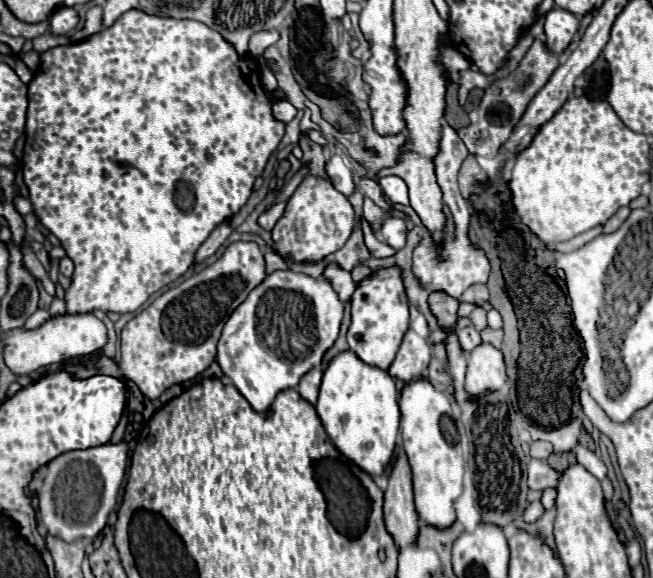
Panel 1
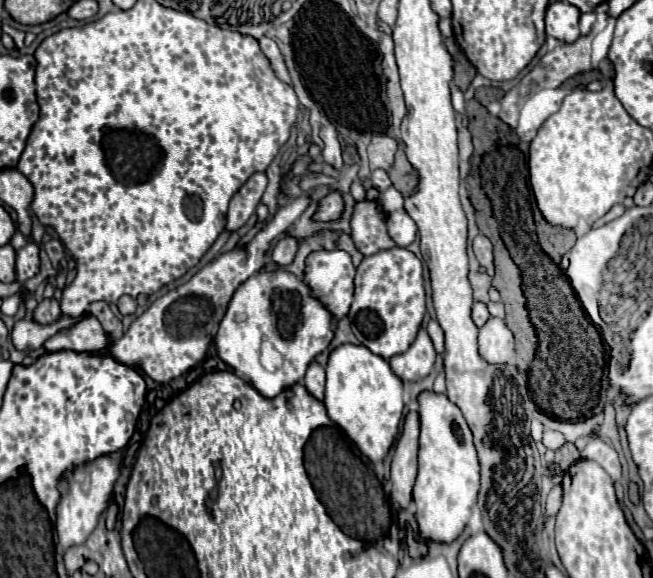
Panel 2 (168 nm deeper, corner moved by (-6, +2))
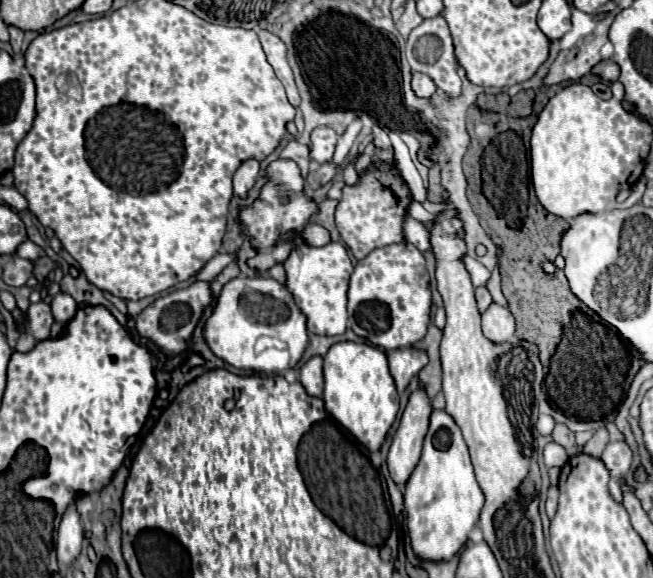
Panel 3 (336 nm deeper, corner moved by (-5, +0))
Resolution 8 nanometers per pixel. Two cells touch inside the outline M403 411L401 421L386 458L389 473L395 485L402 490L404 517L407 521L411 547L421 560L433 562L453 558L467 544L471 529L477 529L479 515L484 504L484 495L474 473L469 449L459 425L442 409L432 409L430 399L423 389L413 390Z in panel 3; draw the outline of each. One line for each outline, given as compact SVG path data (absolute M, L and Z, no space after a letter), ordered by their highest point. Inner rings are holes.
M418 387L410 394L406 406L386 458L391 479L399 490L405 488L420 460L432 412L430 399Z
M432 409L422 455L402 493L410 545L418 558L448 560L469 543L467 535L473 527L477 529L484 495L461 429L445 410Z

